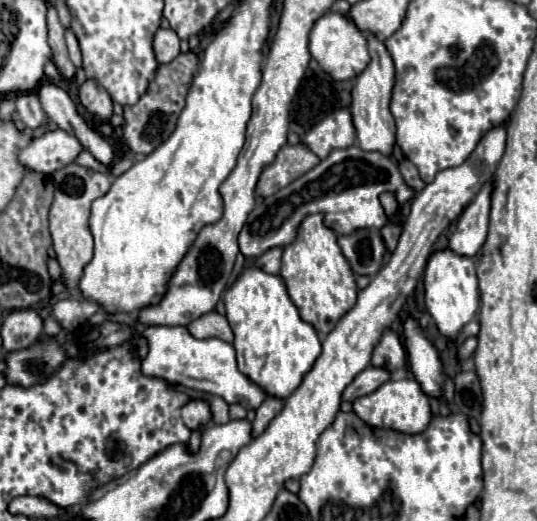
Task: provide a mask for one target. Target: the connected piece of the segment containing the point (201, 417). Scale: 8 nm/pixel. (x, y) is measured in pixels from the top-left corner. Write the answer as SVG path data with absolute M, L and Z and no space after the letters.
M193 400L193 402L189 402L183 410L181 410L181 414L183 414L183 420L185 420L185 424L193 430L193 436L191 436L191 440L187 442L187 448L191 450L191 452L195 452L197 448L199 448L199 428L201 426L205 426L209 420L211 420L211 412L209 412L209 404L207 404L207 400Z

